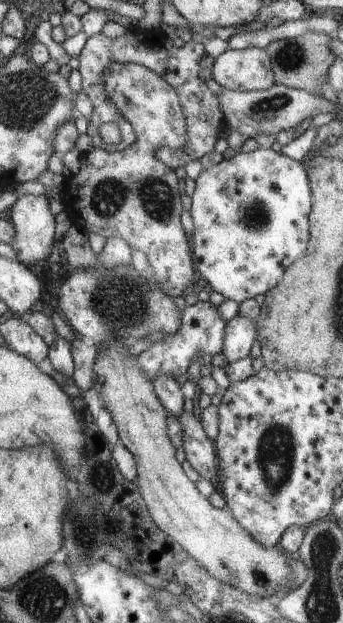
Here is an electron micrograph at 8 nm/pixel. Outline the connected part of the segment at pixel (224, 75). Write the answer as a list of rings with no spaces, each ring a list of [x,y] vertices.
[[[227,49],[212,64],[212,79],[232,91],[264,91],[274,86],[272,58],[265,49]]]

